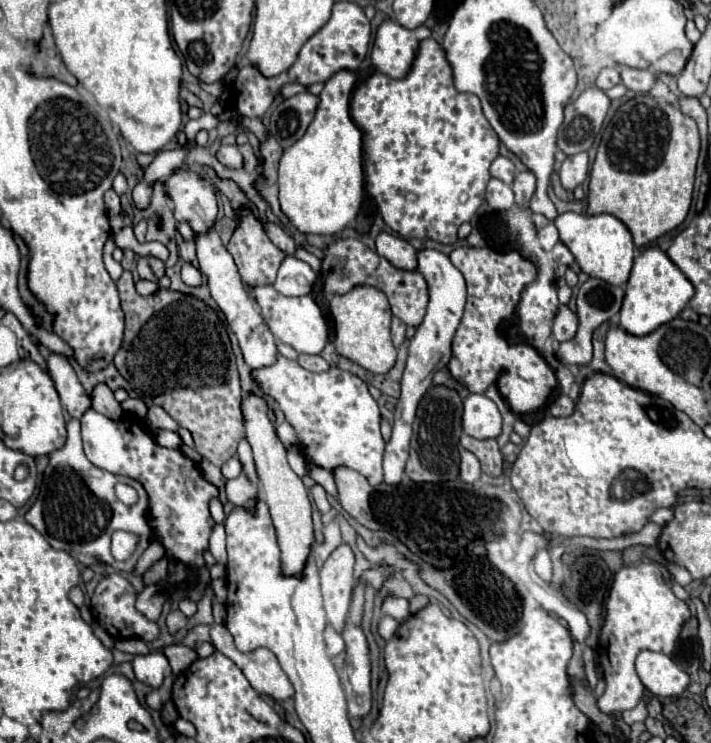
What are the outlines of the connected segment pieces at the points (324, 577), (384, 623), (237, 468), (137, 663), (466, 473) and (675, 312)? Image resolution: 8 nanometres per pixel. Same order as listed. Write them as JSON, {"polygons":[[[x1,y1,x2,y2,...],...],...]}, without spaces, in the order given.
{"polygons":[[[343,542,325,560,321,572,321,592,325,600,327,620,337,632,343,632,345,618,349,612,351,590,355,584,353,566,355,566,353,548]],[[383,616,383,618,381,618,381,622,379,622,379,634,381,634,381,638,385,638,385,640,393,638,393,634,395,634,395,630,397,630,397,628,399,628,399,622,397,622,395,618]],[[231,458,221,466,221,472,225,478,237,478,237,474,241,474,241,462,237,458]],[[161,652,135,656,133,660,133,672,137,674,137,680,147,686,161,686,167,668,169,668,169,662]],[[467,450,461,452,461,474,459,474,459,478,463,482,469,482,469,484,481,478,481,464,473,452,467,452]],[[647,248,635,258,635,264,631,268,623,308,619,312,619,326,633,336,651,334,657,326,679,316,679,312,693,298,693,294,693,284,685,278,685,274,681,274,681,270,677,270,669,256,659,248]]]}

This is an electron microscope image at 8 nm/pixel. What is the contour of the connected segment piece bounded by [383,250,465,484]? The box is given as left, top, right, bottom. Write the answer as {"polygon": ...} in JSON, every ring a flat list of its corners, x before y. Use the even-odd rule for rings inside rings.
{"polygon":[[421,250,417,252,417,260,419,260,417,272,421,272,429,284,429,306,427,306,427,314,421,326,417,328,417,334,409,342,409,358,403,370,401,396,395,406,393,434,385,446,385,456,383,456,383,482,385,484,397,484,403,480,405,462,409,458,409,440,413,434,411,424,415,420,417,404,421,396,431,388,433,374,449,364,451,340,455,336,455,330,461,322,463,308,465,308,465,280,463,280,463,274,451,264,449,256,437,250]]}

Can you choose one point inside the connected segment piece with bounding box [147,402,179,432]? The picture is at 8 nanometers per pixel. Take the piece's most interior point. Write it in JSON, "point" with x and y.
{"point":[156,415]}

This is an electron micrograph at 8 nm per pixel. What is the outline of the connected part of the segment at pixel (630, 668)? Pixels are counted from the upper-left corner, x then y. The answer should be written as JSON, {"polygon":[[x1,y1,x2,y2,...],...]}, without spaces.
{"polygon":[[641,562,637,566,623,566,615,574,601,630,601,655,597,655,607,682,605,694,599,698,599,708,603,712,619,714,635,708,641,702,645,686,635,670,637,654,641,650,671,654,679,632,689,618,689,606,673,594,659,566]]}

